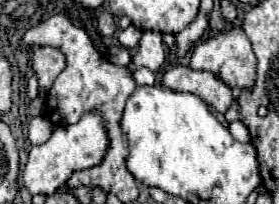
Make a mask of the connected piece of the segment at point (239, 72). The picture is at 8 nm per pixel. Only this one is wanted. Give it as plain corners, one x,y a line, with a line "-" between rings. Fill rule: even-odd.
233,24
225,34
213,36
207,42
199,44
193,50
191,56
191,68
193,70
207,70
213,72
217,78
221,78
229,88
245,88
253,90
255,86
255,74
257,74
257,58
253,54
249,38
245,38
245,32
239,24

